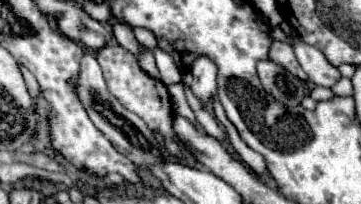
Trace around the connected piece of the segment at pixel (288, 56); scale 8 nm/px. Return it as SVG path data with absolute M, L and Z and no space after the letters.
M272 39L268 57L270 57L274 63L280 63L282 67L286 67L292 75L298 75L302 81L308 81L308 75L306 75L306 73L302 71L302 67L298 65L298 61L296 61L296 57L294 57L294 51L292 51L292 47L290 47L288 43Z

